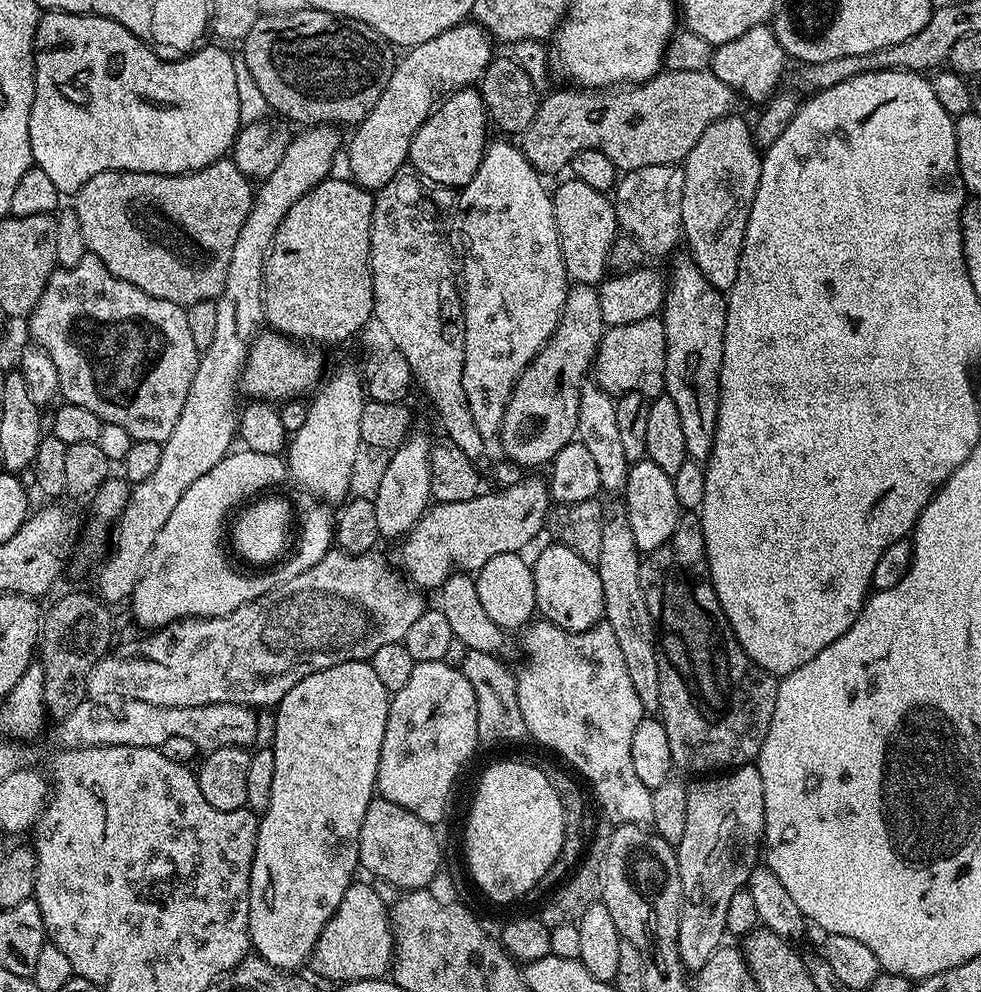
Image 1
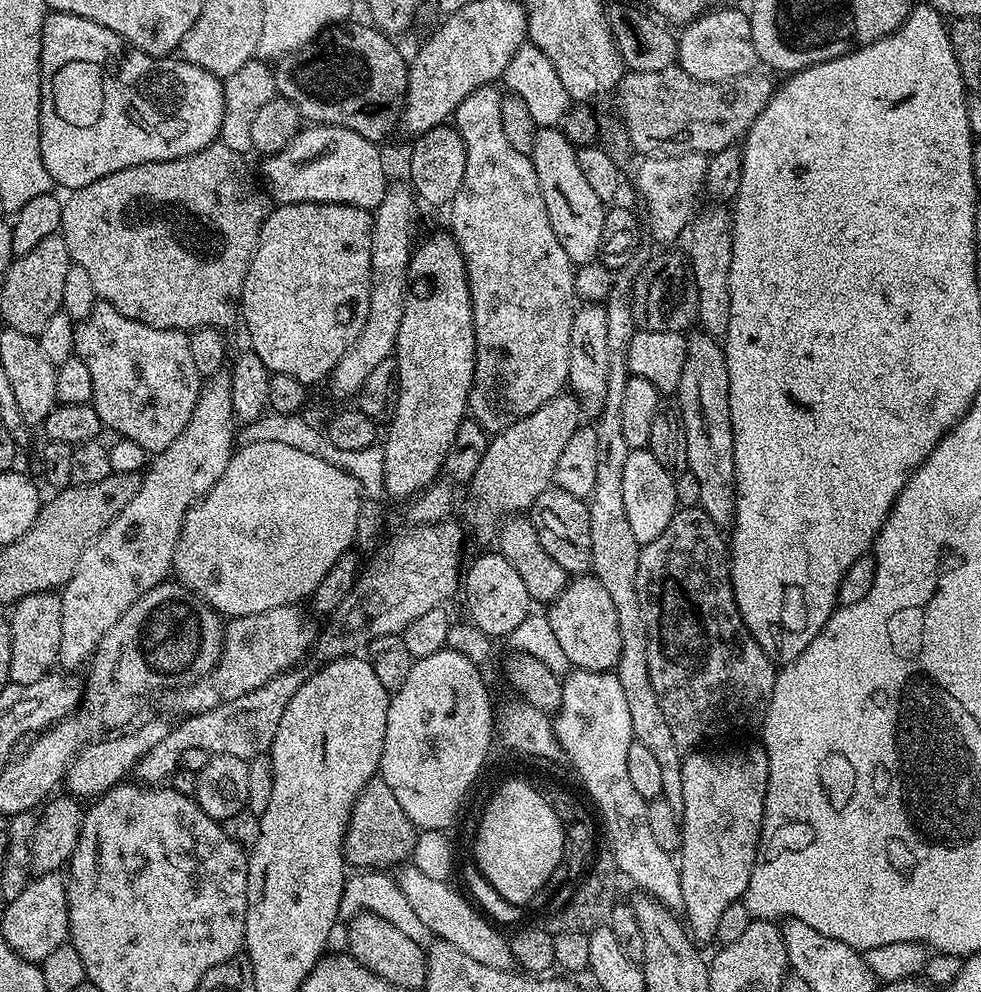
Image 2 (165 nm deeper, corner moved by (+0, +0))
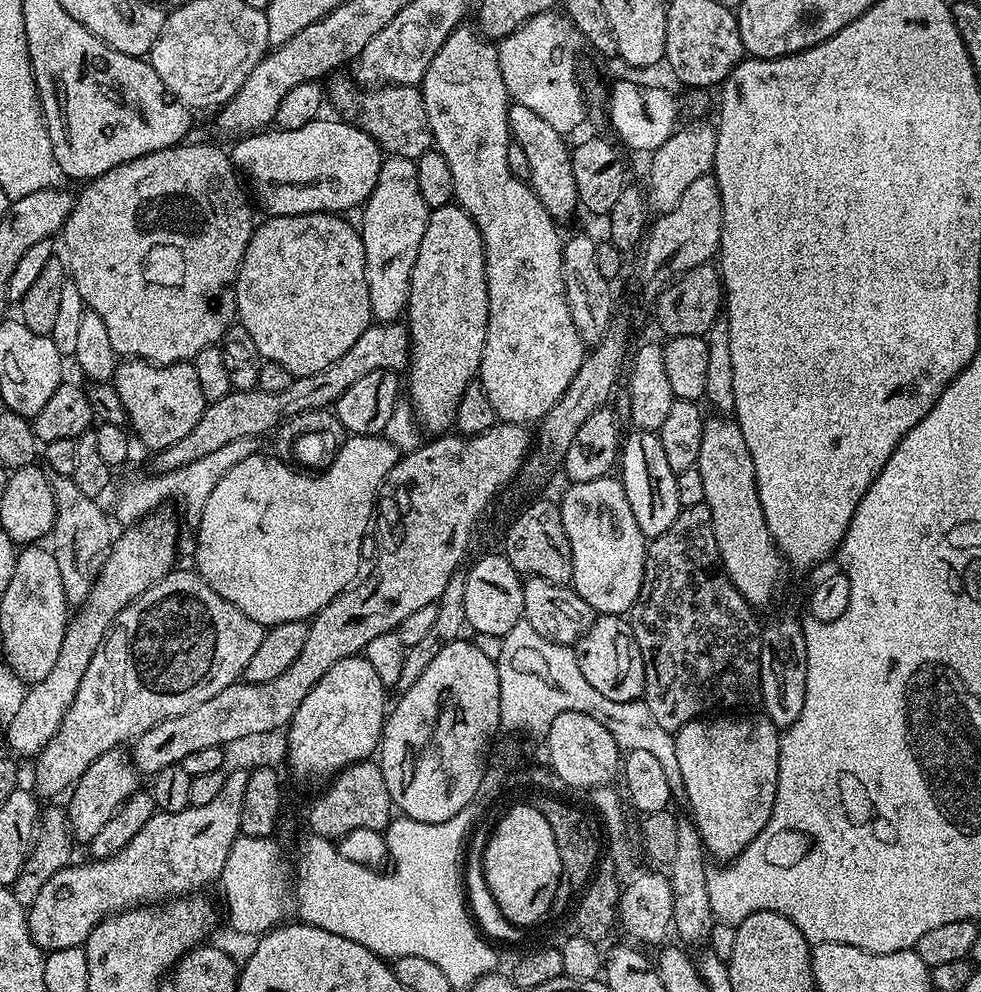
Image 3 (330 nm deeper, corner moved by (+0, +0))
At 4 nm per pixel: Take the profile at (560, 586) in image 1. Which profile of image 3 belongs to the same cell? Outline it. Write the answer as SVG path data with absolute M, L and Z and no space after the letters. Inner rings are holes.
M597 615L596 621L590 626L590 630L586 630L586 634L581 640L576 641L574 645L575 653L577 656L578 665L582 668L582 675L590 682L594 689L602 694L602 698L610 698L610 702L630 702L631 700L641 699L644 695L644 659L638 650L638 642L632 633L632 625L623 615Z

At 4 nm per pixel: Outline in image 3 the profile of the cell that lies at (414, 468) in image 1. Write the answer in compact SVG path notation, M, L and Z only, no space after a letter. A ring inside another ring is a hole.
M455 202L431 209L426 234L422 234L422 246L418 246L418 258L410 274L406 309L406 327L412 337L412 354L406 369L406 396L425 433L444 434L455 425L458 402L462 402L462 394L466 394L480 371L487 325L488 287L482 234L474 218L470 218L470 214L466 214L466 210Z

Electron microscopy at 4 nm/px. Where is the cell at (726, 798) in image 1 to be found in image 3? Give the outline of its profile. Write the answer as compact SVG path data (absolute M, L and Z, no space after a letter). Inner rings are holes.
M712 714L707 718L691 720L686 722L686 726L682 726L674 733L676 737L676 749L678 750L678 766L682 770L682 782L684 783L683 799L688 799L688 808L690 819L700 835L700 841L704 844L704 851L709 857L712 856L716 862L731 862L737 856L742 854L742 850L746 846L750 846L750 842L754 842L754 838L758 838L758 834L762 834L762 830L766 826L766 822L770 822L770 814L774 810L774 798L778 790L778 754L780 753L780 737L781 733L774 726L774 722L770 722L770 718L763 714L757 716L748 716L752 714Z

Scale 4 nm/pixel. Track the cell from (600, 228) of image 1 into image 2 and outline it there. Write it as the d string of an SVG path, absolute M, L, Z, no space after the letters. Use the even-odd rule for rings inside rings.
M559 127L540 128L534 138L534 146L530 155L534 174L538 174L538 186L546 202L546 214L550 218L554 238L558 238L558 246L566 250L573 265L579 266L593 263L600 255L602 222L606 204L587 184L578 166L576 149L577 145L573 144Z

